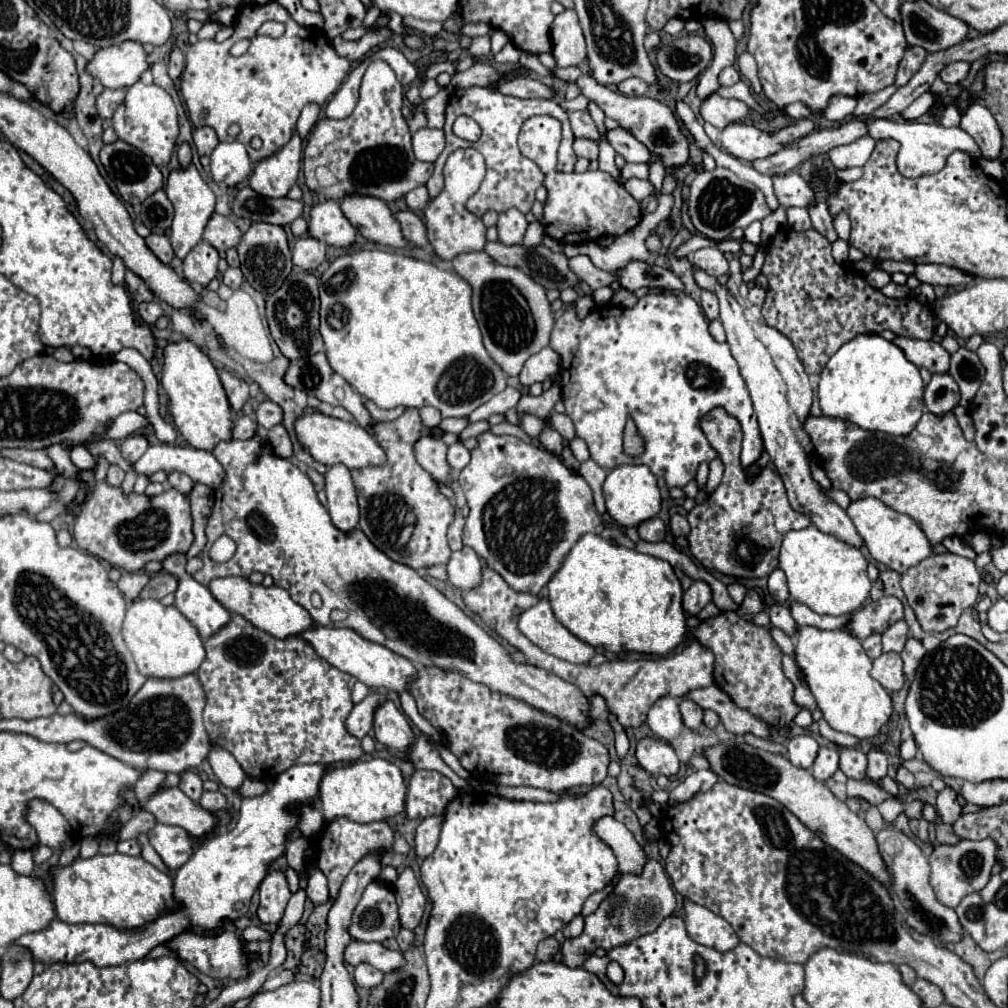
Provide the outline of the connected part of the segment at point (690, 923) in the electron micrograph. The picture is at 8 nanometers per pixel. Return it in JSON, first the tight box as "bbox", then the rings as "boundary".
{"bbox":[684,899,740,951],"boundary":[[[684,899],[684,911],[686,931],[696,943],[712,947],[716,951],[730,951],[740,943],[730,923],[724,921],[720,915],[712,913],[710,909],[696,905],[690,899]]]}

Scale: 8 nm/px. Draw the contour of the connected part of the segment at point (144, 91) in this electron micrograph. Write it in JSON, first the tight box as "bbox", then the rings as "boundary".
{"bbox":[112,81,178,167],"boundary":[[[136,81],[132,87],[128,87],[126,99],[116,109],[112,117],[112,127],[118,139],[140,149],[158,167],[168,165],[176,147],[176,137],[178,137],[178,113],[172,97],[164,89],[160,89],[158,85],[144,85]]]}

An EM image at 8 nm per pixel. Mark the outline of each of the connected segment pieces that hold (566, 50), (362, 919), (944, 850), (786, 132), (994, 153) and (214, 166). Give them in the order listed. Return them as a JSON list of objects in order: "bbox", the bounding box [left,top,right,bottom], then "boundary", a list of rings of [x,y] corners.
[{"bbox":[550,9,586,67],"boundary":[[[566,9],[554,17],[550,27],[552,35],[552,55],[558,67],[580,65],[586,59],[586,43],[576,17],[576,11]]]},{"bbox":[350,883,400,941],"boundary":[[[370,883],[354,911],[350,935],[358,941],[378,941],[396,937],[400,931],[394,891],[382,883]]]},{"bbox":[930,839,996,907],"boundary":[[[962,839],[956,845],[938,845],[934,847],[930,855],[930,885],[938,897],[940,903],[948,907],[956,907],[966,895],[978,893],[980,889],[986,887],[990,879],[992,865],[996,863],[996,841],[992,839],[980,839],[980,841],[970,841]]]},{"bbox":[718,119,816,163],"boundary":[[[800,119],[776,135],[768,135],[768,133],[756,129],[754,125],[730,123],[728,127],[724,127],[720,131],[718,147],[728,151],[730,155],[734,155],[736,159],[750,163],[754,159],[768,157],[768,155],[780,151],[786,143],[812,133],[814,127],[816,125],[812,119]]]},{"bbox":[960,103,1002,159],"boundary":[[[970,103],[960,119],[960,129],[970,133],[976,143],[980,145],[980,151],[986,159],[994,159],[1000,155],[1002,149],[1002,133],[992,117],[992,113],[980,105],[980,103]]]},{"bbox":[210,141,252,187],"boundary":[[[238,141],[218,143],[210,155],[212,179],[216,183],[226,183],[230,187],[242,183],[252,173],[252,161],[246,153],[246,147]]]}]

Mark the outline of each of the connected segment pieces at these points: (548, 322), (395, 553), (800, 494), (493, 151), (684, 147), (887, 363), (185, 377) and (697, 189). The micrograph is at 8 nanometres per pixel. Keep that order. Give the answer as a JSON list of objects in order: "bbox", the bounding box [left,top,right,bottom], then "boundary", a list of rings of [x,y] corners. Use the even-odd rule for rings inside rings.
[{"bbox":[452,251,554,377],"boundary":[[[486,251],[460,253],[452,259],[452,265],[454,271],[474,289],[472,307],[484,337],[486,351],[502,367],[502,371],[516,377],[522,371],[526,359],[550,343],[554,315],[544,287],[532,281],[520,269],[496,263]]]},{"bbox":[352,409,454,569],"boundary":[[[406,409],[396,421],[374,423],[370,433],[384,447],[388,461],[380,467],[352,471],[360,505],[358,527],[390,559],[412,569],[448,563],[452,551],[446,541],[446,531],[454,521],[454,505],[438,491],[434,479],[414,457],[414,443],[422,437],[420,429],[418,409]]]},{"bbox":[694,269,864,549],"boundary":[[[694,269],[694,279],[702,289],[714,291],[720,299],[720,321],[726,329],[726,337],[732,349],[734,359],[740,365],[740,373],[748,385],[752,403],[754,403],[754,411],[758,415],[758,425],[760,425],[760,433],[762,433],[762,441],[764,441],[764,449],[768,451],[768,455],[772,457],[772,463],[776,465],[778,475],[784,481],[784,487],[788,491],[788,499],[794,511],[800,511],[804,515],[808,515],[812,519],[812,523],[822,531],[822,533],[830,533],[834,537],[838,537],[840,541],[848,543],[850,547],[860,549],[864,545],[862,537],[858,535],[854,523],[850,521],[850,517],[846,515],[846,511],[834,503],[832,499],[828,499],[820,485],[812,479],[810,475],[810,463],[808,457],[804,453],[804,449],[800,447],[800,443],[796,441],[796,435],[790,427],[790,405],[786,399],[786,385],[778,373],[778,369],[772,365],[772,357],[768,355],[768,351],[764,349],[764,345],[756,339],[752,327],[748,325],[746,317],[744,317],[744,309],[738,305],[738,301],[728,293],[726,287],[718,285],[718,281],[714,277],[710,277],[706,271]],[[724,293],[724,295],[722,295]]]},{"bbox":[426,87,577,217],"boundary":[[[470,87],[470,89],[456,89],[450,99],[448,99],[448,107],[446,107],[446,125],[444,125],[444,135],[446,135],[446,147],[440,153],[440,157],[434,161],[434,173],[430,177],[430,181],[426,183],[426,189],[430,193],[430,199],[434,199],[442,187],[444,187],[444,179],[442,179],[442,167],[448,159],[448,155],[452,151],[456,151],[458,147],[466,147],[466,141],[456,137],[452,133],[452,123],[456,117],[460,115],[468,115],[472,117],[480,129],[482,135],[478,141],[468,143],[470,147],[474,147],[476,151],[480,151],[486,159],[486,179],[480,185],[480,189],[468,199],[468,211],[474,213],[476,217],[482,217],[486,211],[508,211],[512,207],[520,209],[522,213],[528,213],[532,209],[534,203],[534,193],[538,187],[542,187],[544,183],[544,173],[540,171],[540,167],[530,161],[528,157],[524,157],[518,149],[518,133],[522,123],[532,117],[532,115],[550,115],[554,119],[558,119],[562,123],[562,139],[558,149],[557,170],[574,171],[574,163],[577,161],[576,153],[573,150],[574,133],[570,131],[570,121],[566,111],[558,105],[558,101],[552,99],[518,99],[518,97],[510,97],[510,95],[502,95],[498,91],[488,91],[484,87]]]},{"bbox":[576,75,688,167],"boundary":[[[580,75],[576,85],[580,87],[584,97],[594,101],[606,113],[606,117],[616,119],[624,129],[632,131],[632,135],[636,135],[636,139],[642,141],[650,151],[658,153],[664,165],[682,167],[688,161],[688,139],[682,135],[680,123],[670,107],[650,97],[628,97],[618,91],[612,91],[610,87],[600,85],[592,75]]]},{"bbox":[820,333,922,435],"boundary":[[[876,333],[856,335],[844,343],[820,373],[820,407],[826,417],[850,421],[868,431],[908,435],[922,417],[922,377],[904,351]]]},{"bbox":[160,339,232,451],"boundary":[[[182,339],[178,343],[168,343],[164,347],[164,365],[160,379],[168,399],[174,425],[184,435],[184,439],[202,451],[212,451],[218,441],[232,437],[232,409],[228,405],[224,387],[218,379],[218,371],[208,359],[208,355],[196,347],[192,341]]]},{"bbox":[688,167,772,241],"boundary":[[[716,167],[714,171],[700,171],[690,185],[690,199],[688,199],[688,213],[694,227],[714,241],[726,239],[732,229],[748,227],[752,221],[762,221],[772,211],[766,205],[764,193],[748,181],[736,177],[730,169]]]}]

